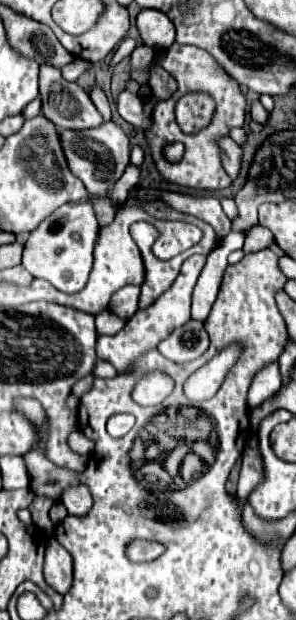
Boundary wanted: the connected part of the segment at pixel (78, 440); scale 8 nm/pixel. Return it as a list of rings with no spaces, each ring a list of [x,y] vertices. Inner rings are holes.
[[[75,431],[75,433],[69,437],[69,447],[71,447],[75,453],[89,455],[89,453],[93,451],[93,441],[87,439],[81,431]]]

